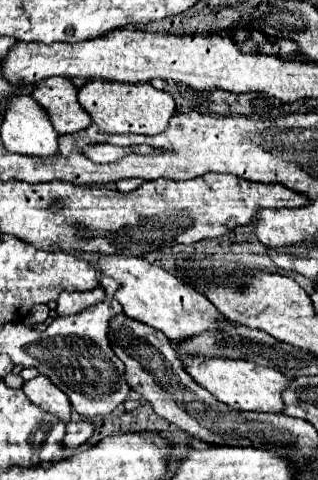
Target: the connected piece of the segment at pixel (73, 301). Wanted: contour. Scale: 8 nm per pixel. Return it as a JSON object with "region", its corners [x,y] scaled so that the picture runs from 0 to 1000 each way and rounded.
{"region":[[[311,594],[286,606],[204,606],[179,623],[179,652],[192,660],[236,656],[248,644],[267,644],[292,631],[318,631],[318,623],[330,623],[330,606]]]}

